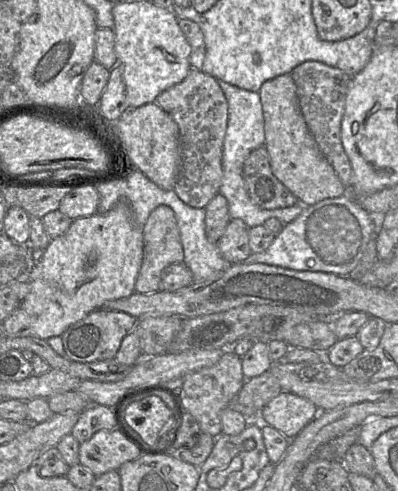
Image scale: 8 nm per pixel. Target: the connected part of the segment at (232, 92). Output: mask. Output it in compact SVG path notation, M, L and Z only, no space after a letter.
M217 80L228 104L228 122L223 142L222 168L223 176L219 194L223 195L229 208L231 219L241 219L249 228L262 225L269 218L277 218L283 224L296 219L305 206L298 202L293 206L278 209L263 209L254 204L246 191L242 177L242 167L247 156L255 149L265 146L264 120L262 105L258 92L247 91Z

